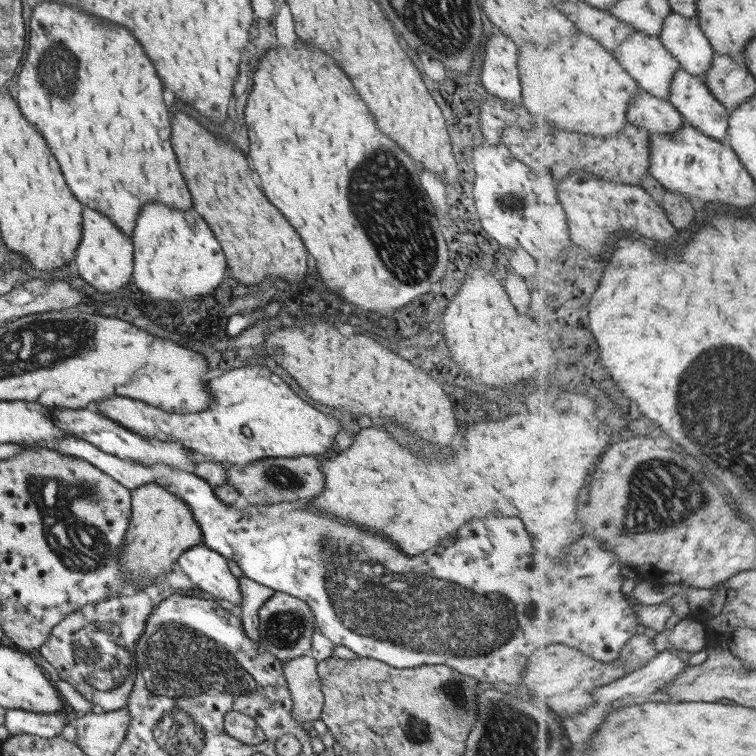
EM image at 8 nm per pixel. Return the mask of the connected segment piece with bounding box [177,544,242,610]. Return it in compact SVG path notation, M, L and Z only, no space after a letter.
M204 544L189 548L177 560L196 589L213 594L216 600L227 600L238 610L242 603L239 580L226 562L221 554Z

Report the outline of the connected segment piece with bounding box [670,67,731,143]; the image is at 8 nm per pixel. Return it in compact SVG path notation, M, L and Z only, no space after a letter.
M681 67L675 76L670 99L685 116L686 124L728 143L731 110L716 98L706 79Z

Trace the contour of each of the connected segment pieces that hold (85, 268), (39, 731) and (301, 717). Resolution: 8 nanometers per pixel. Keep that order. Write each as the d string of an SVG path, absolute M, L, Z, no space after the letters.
M83 206L82 240L75 252L74 262L82 282L90 284L102 294L122 290L133 273L133 240L124 234L99 210Z
M6 709L4 726L9 736L15 734L34 734L42 738L58 736L68 724L55 714L42 714L22 709Z
M310 654L300 656L300 658L283 661L284 677L290 689L290 697L293 702L292 714L295 720L302 722L302 725L310 727L314 720L318 720L323 707L322 685L317 672L317 660Z

